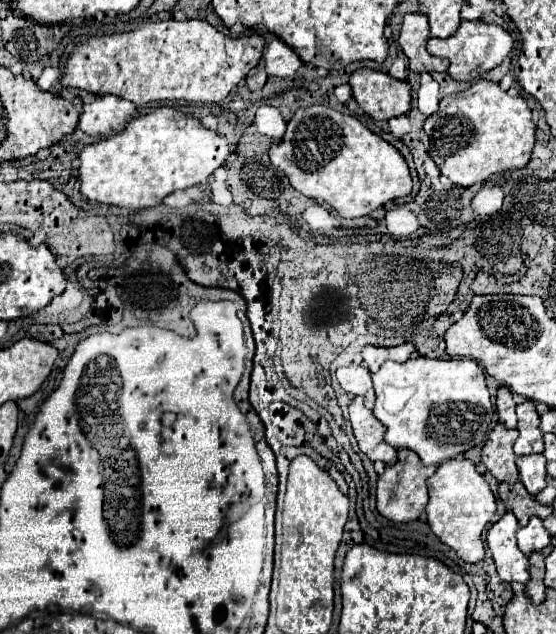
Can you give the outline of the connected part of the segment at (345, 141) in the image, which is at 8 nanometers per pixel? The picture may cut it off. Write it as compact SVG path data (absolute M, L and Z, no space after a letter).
M324 105L294 113L282 143L272 145L270 161L286 173L296 191L310 199L326 201L346 219L364 217L412 191L408 165L396 147L374 135L356 117Z

